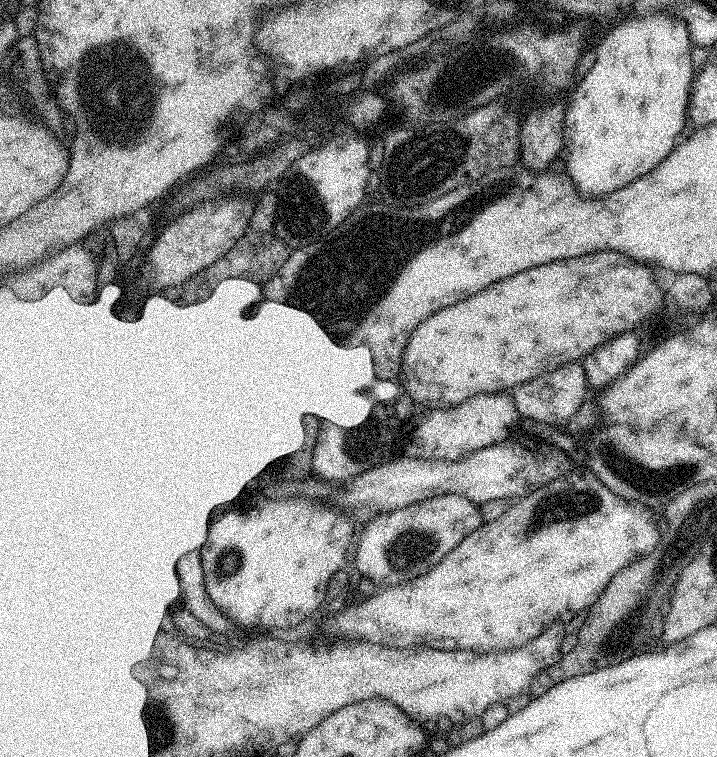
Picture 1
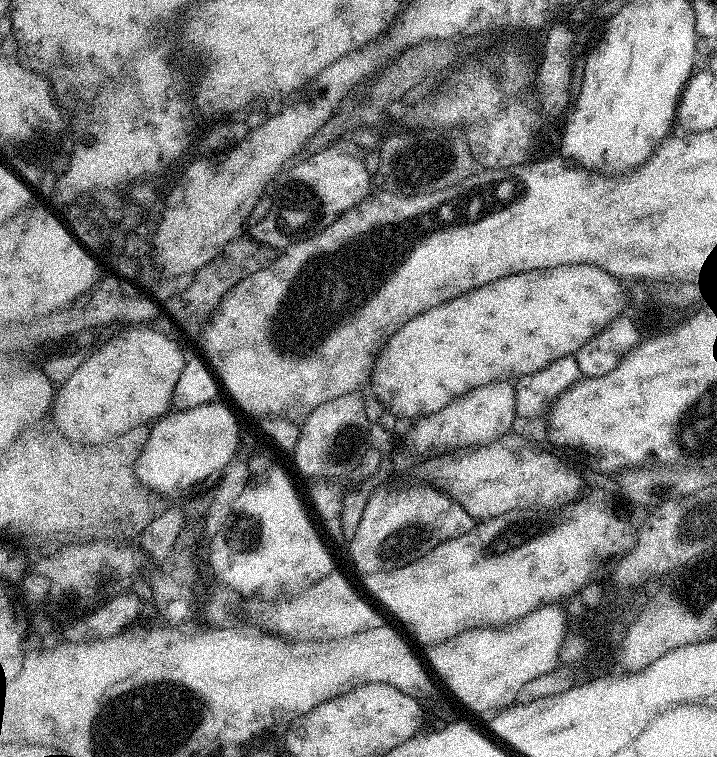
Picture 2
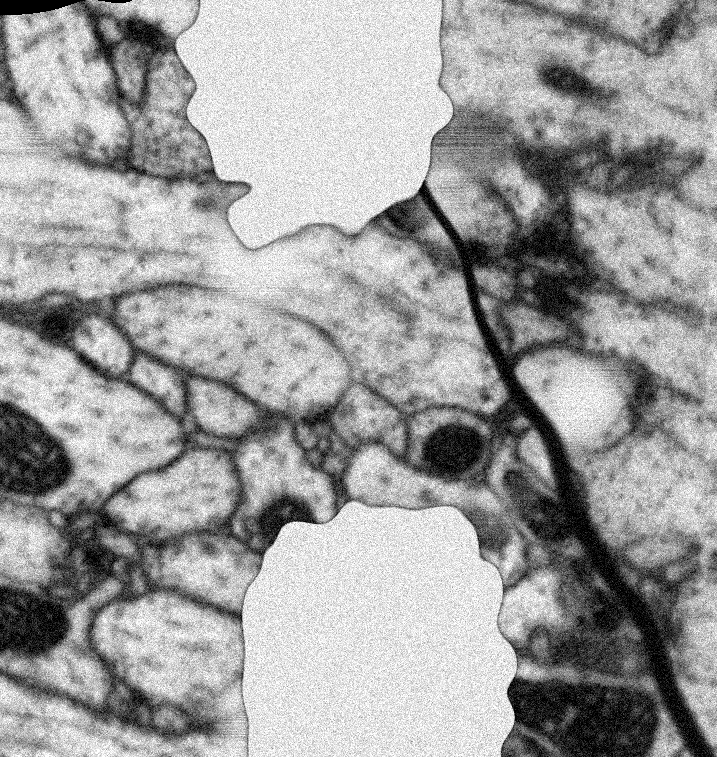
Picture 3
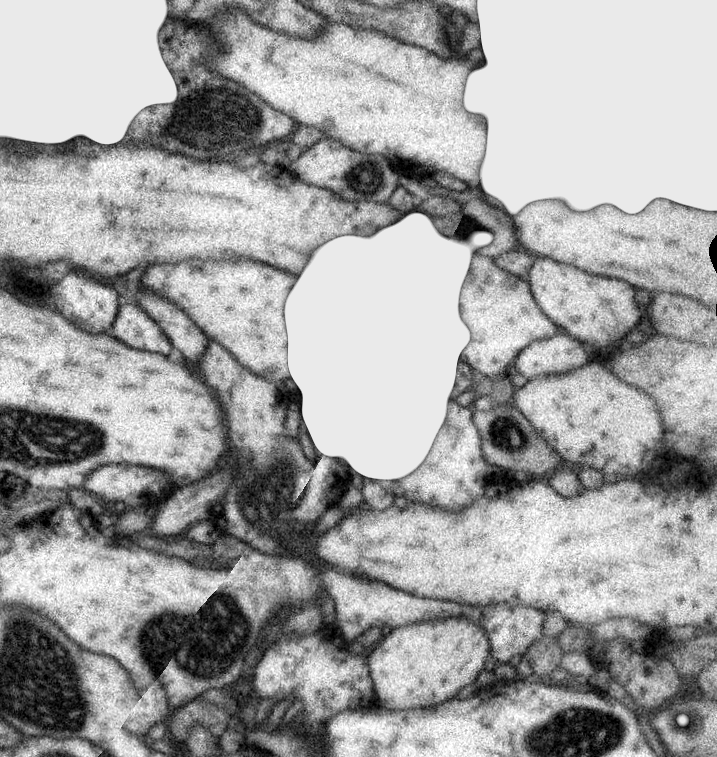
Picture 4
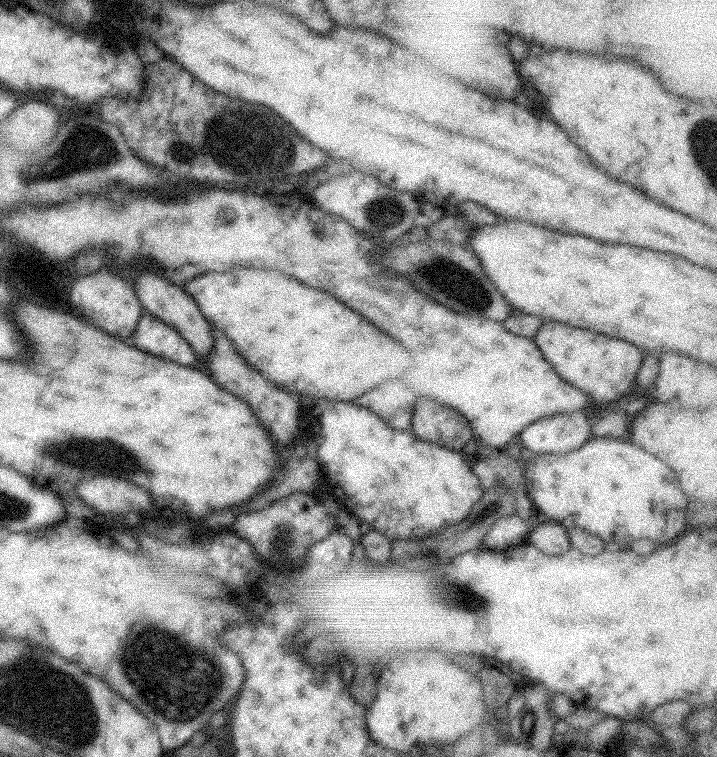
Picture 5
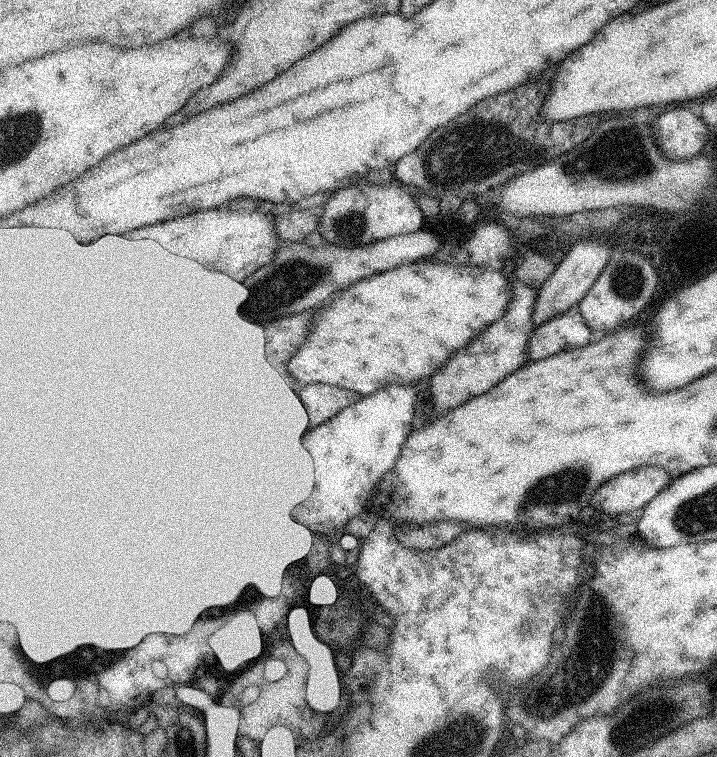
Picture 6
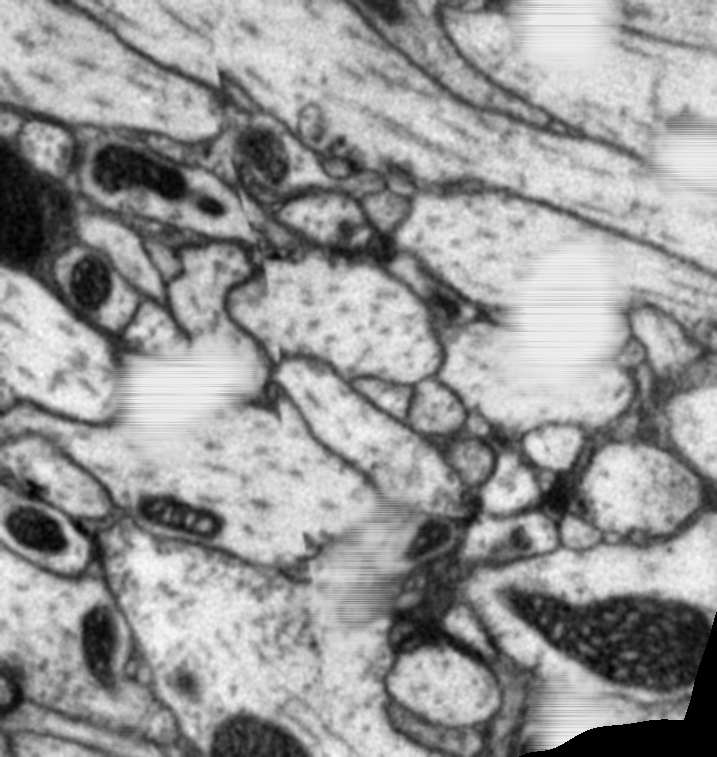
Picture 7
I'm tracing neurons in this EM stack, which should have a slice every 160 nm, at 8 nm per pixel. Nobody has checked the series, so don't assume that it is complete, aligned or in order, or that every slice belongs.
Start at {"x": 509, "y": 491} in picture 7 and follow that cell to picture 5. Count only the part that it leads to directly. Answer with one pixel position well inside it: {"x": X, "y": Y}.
{"x": 510, "y": 531}

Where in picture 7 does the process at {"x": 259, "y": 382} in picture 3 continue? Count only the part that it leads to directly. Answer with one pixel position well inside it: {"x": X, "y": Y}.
{"x": 317, "y": 304}

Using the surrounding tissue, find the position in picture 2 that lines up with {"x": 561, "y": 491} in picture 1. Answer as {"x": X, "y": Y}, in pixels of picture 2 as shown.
{"x": 554, "y": 497}

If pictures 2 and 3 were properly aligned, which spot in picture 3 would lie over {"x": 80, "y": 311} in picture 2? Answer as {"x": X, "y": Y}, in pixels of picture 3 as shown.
{"x": 617, "y": 330}

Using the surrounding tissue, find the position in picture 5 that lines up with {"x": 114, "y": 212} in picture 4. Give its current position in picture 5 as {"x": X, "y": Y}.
{"x": 145, "y": 224}

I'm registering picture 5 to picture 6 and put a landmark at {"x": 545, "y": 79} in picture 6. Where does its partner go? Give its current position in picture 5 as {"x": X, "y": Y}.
{"x": 171, "y": 79}

